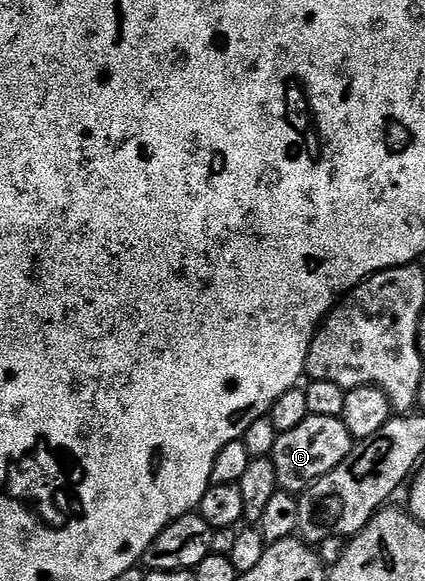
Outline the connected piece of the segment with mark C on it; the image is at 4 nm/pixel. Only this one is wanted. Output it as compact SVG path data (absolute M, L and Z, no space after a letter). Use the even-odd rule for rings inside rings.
M308 414L305 420L301 420L301 424L297 424L297 428L279 435L277 444L269 455L277 468L277 484L280 490L288 490L296 496L308 491L315 482L333 472L349 456L356 443L349 428L345 428L342 418Z

